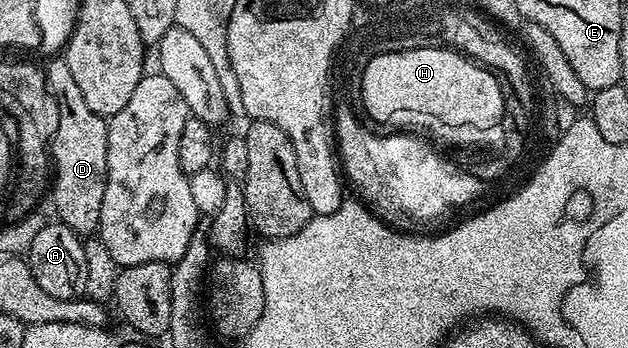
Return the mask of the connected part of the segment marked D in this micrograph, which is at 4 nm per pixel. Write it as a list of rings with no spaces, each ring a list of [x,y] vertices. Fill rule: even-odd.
[[[51,58],[47,61],[48,94],[56,102],[59,117],[57,132],[49,144],[53,161],[53,187],[49,197],[55,203],[58,223],[80,234],[91,234],[99,227],[101,202],[107,185],[107,120],[89,110],[66,59]]]

